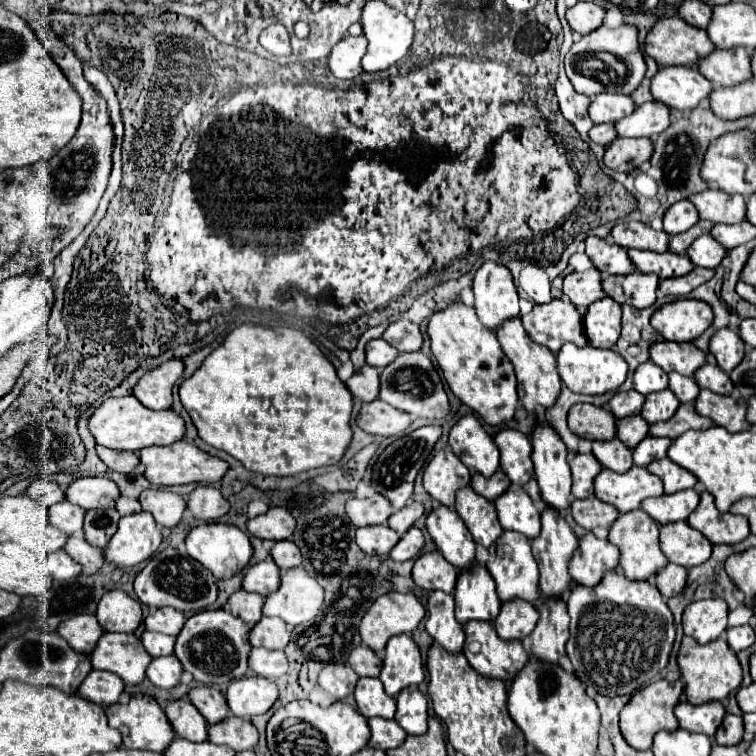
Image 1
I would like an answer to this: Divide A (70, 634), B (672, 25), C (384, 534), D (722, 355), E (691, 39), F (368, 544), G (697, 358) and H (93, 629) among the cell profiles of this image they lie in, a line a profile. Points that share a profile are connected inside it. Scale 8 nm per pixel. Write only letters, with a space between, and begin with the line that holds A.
A H
B E
C F
D
G

